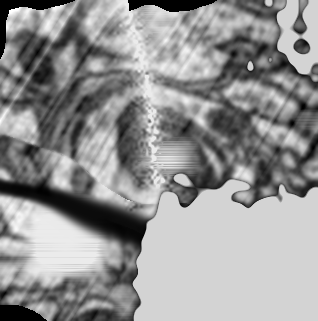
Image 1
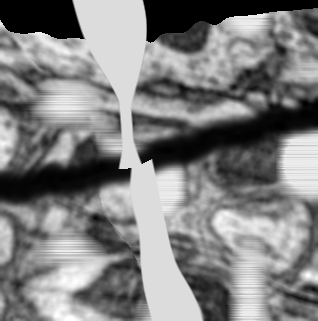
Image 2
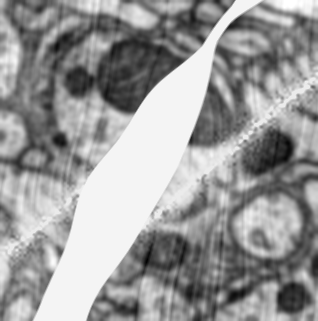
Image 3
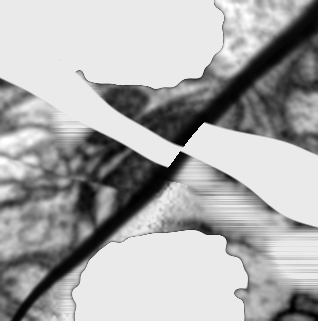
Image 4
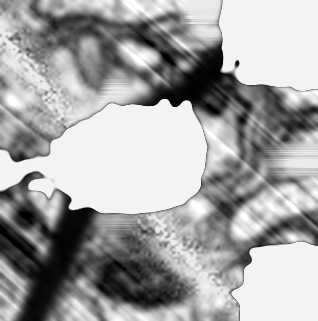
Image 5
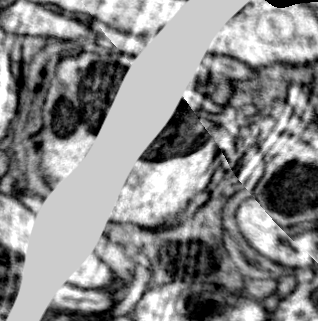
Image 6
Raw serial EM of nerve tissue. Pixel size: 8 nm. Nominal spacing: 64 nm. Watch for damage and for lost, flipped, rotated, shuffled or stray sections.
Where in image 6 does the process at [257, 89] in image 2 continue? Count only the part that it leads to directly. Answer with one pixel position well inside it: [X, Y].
[298, 100]

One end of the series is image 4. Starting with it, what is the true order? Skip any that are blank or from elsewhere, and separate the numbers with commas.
4, 1, 3, 6, 5, 2

